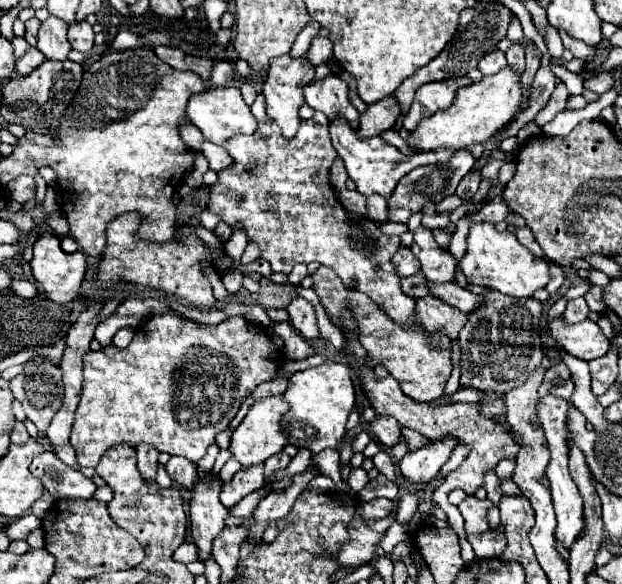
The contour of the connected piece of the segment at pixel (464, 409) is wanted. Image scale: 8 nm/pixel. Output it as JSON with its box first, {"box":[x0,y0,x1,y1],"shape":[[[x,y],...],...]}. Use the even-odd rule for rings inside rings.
{"box":[360,367,518,565],"shape":[[[364,367],[364,371],[360,373],[360,383],[374,407],[376,413],[386,413],[386,415],[392,415],[400,425],[404,427],[410,427],[418,433],[422,433],[424,437],[430,437],[430,439],[442,439],[444,435],[452,435],[456,437],[460,443],[468,443],[472,447],[470,455],[464,459],[464,463],[452,471],[446,481],[440,485],[432,493],[432,499],[440,505],[440,508],[445,512],[448,518],[448,524],[452,527],[455,533],[458,535],[459,543],[461,547],[461,556],[465,564],[472,565],[474,561],[477,561],[474,550],[466,538],[464,519],[459,512],[457,506],[454,506],[448,502],[448,493],[452,489],[462,489],[466,491],[468,495],[474,495],[474,491],[478,487],[482,487],[482,477],[484,477],[484,471],[488,469],[494,469],[498,465],[500,459],[504,457],[516,457],[518,453],[518,443],[514,439],[510,439],[510,435],[506,431],[500,431],[500,427],[496,427],[496,423],[492,423],[492,419],[484,419],[476,407],[476,403],[452,403],[452,405],[442,405],[442,407],[432,407],[430,403],[416,403],[412,401],[408,395],[402,393],[400,385],[396,379],[392,377],[386,377],[386,379],[380,379],[376,381],[374,373],[368,371]]]}

